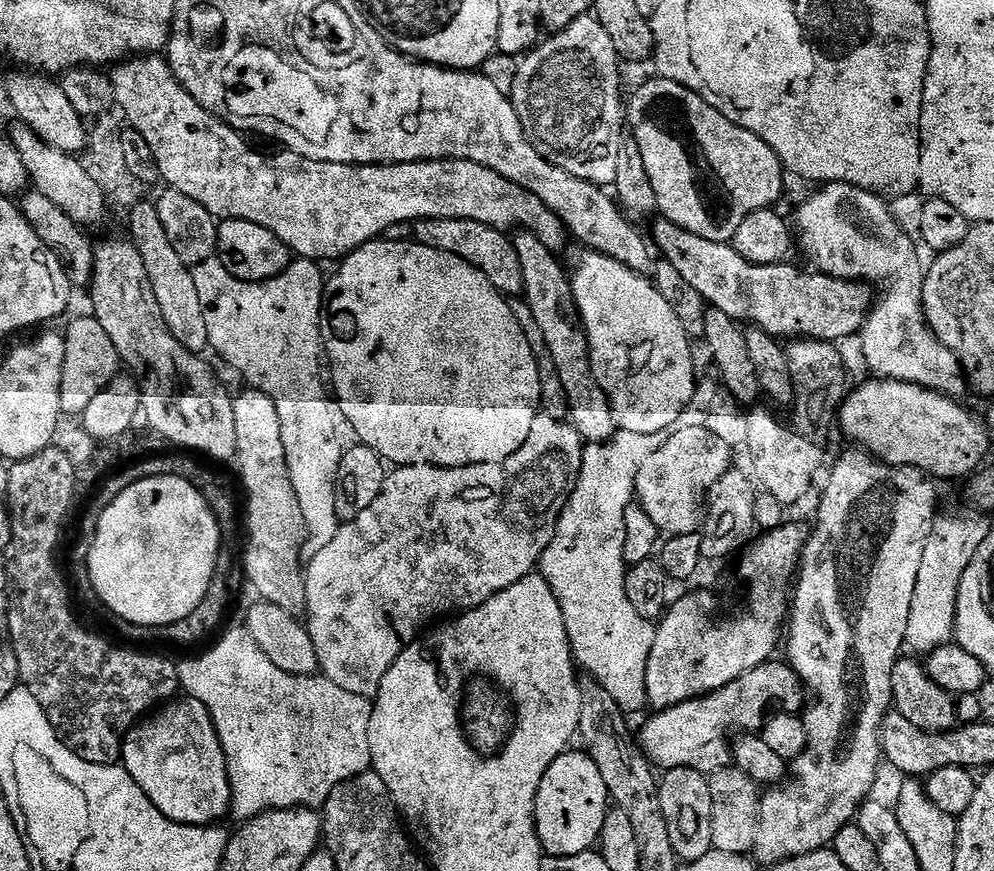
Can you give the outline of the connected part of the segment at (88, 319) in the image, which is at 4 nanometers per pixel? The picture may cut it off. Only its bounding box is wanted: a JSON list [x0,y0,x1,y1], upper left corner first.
[61,315,122,417]

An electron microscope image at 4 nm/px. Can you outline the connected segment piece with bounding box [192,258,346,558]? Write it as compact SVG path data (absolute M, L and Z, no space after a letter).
M213 258L207 260L206 262L202 262L201 264L195 265L192 268L192 277L194 278L194 286L198 286L198 299L202 302L202 310L206 314L206 334L208 335L208 348L211 351L216 351L218 355L221 356L222 359L225 360L226 363L229 364L230 367L233 368L236 372L241 372L242 375L248 379L247 383L251 385L251 387L257 388L262 394L266 394L272 401L274 402L274 406L278 406L278 422L282 425L282 446L286 446L286 466L290 470L290 482L294 482L294 494L298 494L298 503L302 505L302 518L306 518L306 534L308 535L307 542L304 543L304 556L311 558L318 554L318 550L322 550L326 547L329 542L334 539L334 534L337 530L340 529L340 525L342 521L338 518L338 510L334 510L334 494L336 493L336 479L338 478L338 466L342 462L342 458L344 457L344 450L346 447L345 441L340 441L340 428L336 425L336 420L338 421L338 408L334 403L333 397L330 395L329 389L326 387L326 380L320 377L320 360L322 364L322 341L320 339L320 313L324 306L324 286L326 283L325 273L320 273L321 265L317 263L315 260L306 260L303 258L293 259L292 263L288 265L288 268L282 274L278 274L274 278L270 278L269 280L264 280L260 284L251 284L250 282L246 282L245 280L239 280L238 278L234 278L230 274L230 270L226 270L226 266L222 266L222 262L218 258Z

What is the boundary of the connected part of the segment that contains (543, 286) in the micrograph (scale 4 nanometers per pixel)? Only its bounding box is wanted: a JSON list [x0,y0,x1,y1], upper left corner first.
[511,231,618,442]

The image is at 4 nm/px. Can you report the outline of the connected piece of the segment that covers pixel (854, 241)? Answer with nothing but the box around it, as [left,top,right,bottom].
[794,184,969,398]

